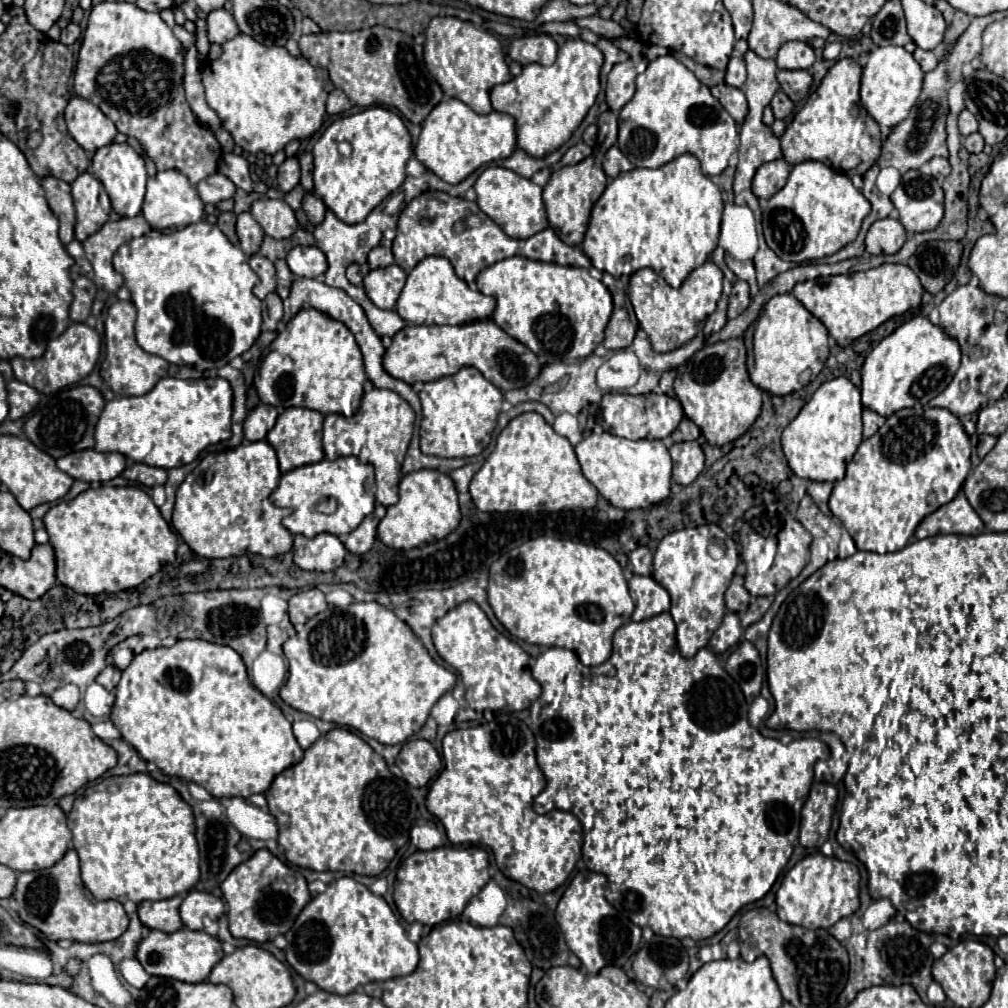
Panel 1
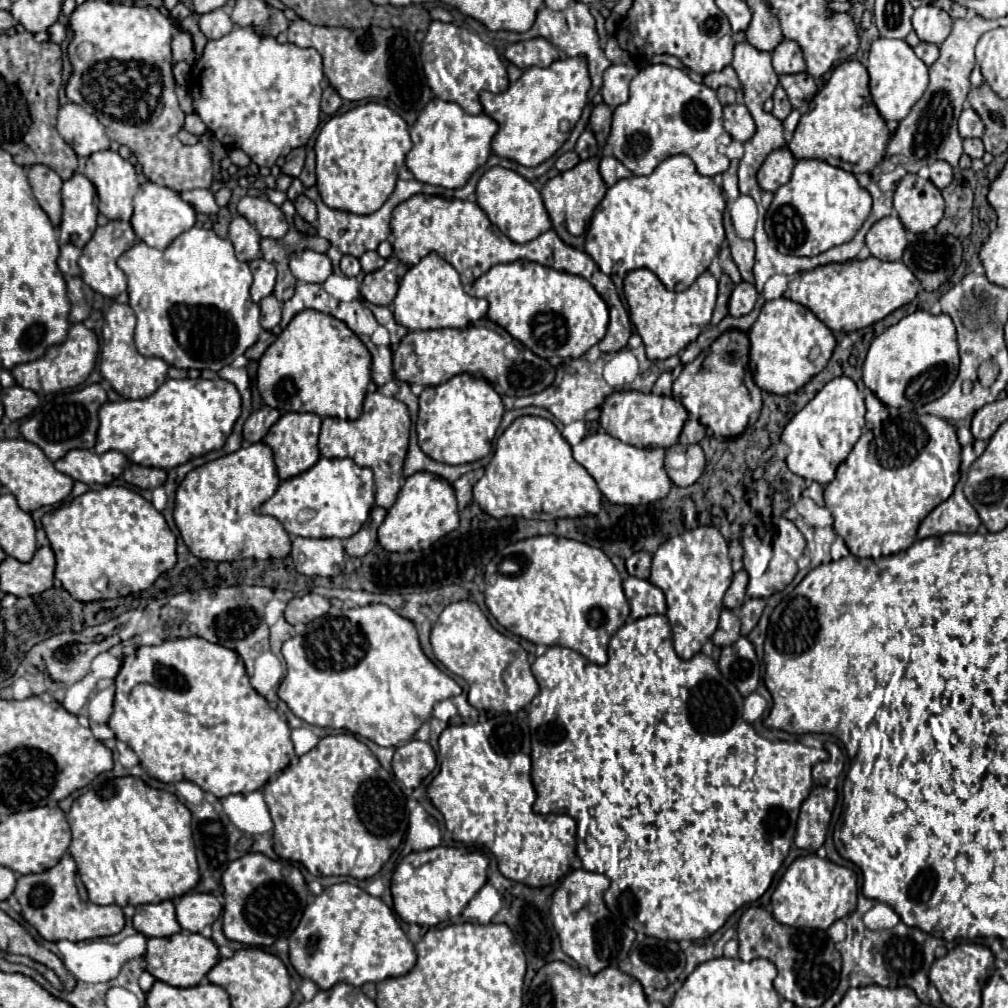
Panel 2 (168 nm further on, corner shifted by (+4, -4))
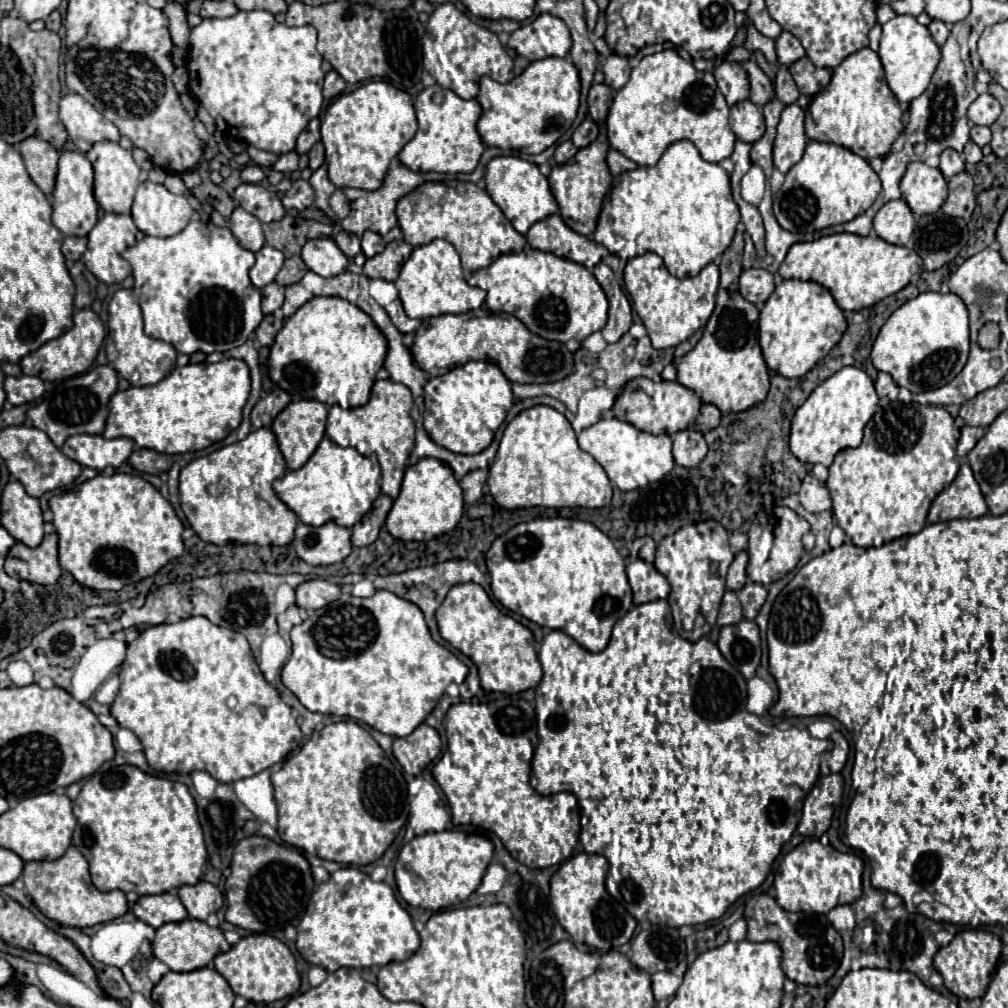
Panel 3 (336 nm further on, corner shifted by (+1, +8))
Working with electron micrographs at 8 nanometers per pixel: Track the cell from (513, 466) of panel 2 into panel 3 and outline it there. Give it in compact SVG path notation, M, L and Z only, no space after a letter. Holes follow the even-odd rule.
M534 405L506 425L494 463L490 465L488 487L504 509L606 507L612 501L612 485L606 471L592 455L578 447L568 419L548 405Z

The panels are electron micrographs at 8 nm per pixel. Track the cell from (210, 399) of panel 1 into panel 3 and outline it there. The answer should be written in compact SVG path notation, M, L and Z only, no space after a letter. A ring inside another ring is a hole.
M224 359L220 363L198 363L198 365L184 365L176 367L166 379L162 379L156 385L150 387L128 387L126 391L114 393L110 401L110 415L106 423L106 431L102 433L106 439L114 437L130 437L138 447L154 449L160 453L176 455L176 453L188 453L188 451L202 451L210 447L216 441L222 441L228 437L230 419L232 419L232 431L242 421L242 409L250 395L250 371L248 365L242 359Z

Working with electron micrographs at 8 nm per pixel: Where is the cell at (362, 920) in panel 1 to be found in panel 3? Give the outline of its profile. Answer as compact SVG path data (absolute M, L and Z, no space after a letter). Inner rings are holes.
M344 867L316 887L308 913L298 925L296 947L308 963L320 965L326 971L340 967L364 969L408 959L420 947L420 937L408 911L396 901L390 885L370 881L360 869Z

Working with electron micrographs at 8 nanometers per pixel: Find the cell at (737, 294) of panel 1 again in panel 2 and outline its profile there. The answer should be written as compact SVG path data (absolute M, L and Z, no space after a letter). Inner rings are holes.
M741 281L733 293L731 293L731 299L729 299L729 315L731 317L743 317L747 313L753 311L755 307L755 301L757 301L757 291L751 283L745 283Z

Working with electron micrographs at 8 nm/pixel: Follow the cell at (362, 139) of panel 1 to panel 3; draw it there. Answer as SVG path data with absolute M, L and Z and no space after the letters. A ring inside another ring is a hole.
M370 81L352 93L340 95L326 109L322 119L322 143L326 147L326 165L328 165L330 181L336 187L358 187L358 189L374 191L376 187L380 187L390 161L414 137L416 129L418 129L418 123L416 123L412 97L406 91L396 89L394 85L386 81Z

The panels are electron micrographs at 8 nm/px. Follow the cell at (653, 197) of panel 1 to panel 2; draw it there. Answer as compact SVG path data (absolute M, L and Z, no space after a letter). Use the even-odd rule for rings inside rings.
M673 155L665 159L651 175L633 175L607 189L605 199L593 213L585 239L585 253L593 257L605 275L621 275L645 267L653 271L669 291L683 291L707 271L709 263L719 253L719 245L725 239L723 211L725 199L721 195L721 187L717 187L711 177L699 175L695 163L687 155Z

